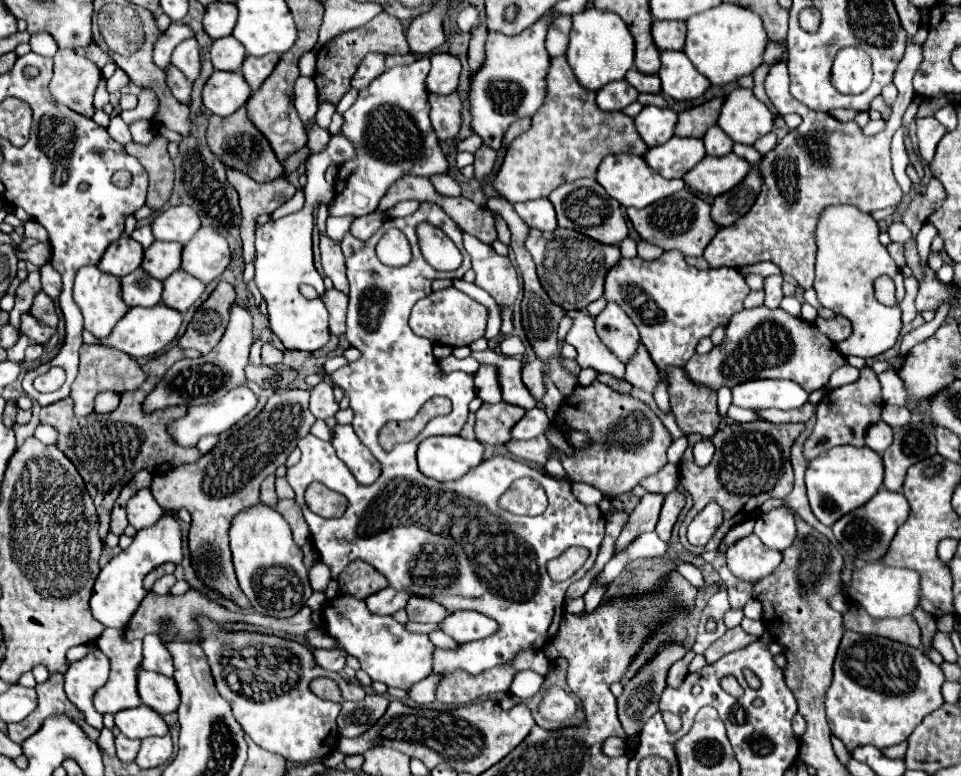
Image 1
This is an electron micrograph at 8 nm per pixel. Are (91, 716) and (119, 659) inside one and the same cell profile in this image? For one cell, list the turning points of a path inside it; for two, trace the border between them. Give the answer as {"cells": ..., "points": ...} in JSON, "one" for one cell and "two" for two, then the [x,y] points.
{"cells":"two","points":[[96,643],[110,660],[109,680],[93,697],[94,708],[103,716]]}

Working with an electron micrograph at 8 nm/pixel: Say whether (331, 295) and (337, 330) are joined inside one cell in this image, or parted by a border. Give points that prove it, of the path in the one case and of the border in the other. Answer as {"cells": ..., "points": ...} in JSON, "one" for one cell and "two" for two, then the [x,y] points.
{"cells":"one","points":[[335,313]]}

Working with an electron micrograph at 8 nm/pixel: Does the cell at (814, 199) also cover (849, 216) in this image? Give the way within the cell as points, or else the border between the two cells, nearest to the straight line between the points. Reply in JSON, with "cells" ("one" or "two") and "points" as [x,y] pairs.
{"cells":"two","points":[[813,287],[816,255],[815,239],[813,237],[817,228],[817,217],[821,211],[833,205],[849,204],[858,207],[862,212],[871,213]]}

